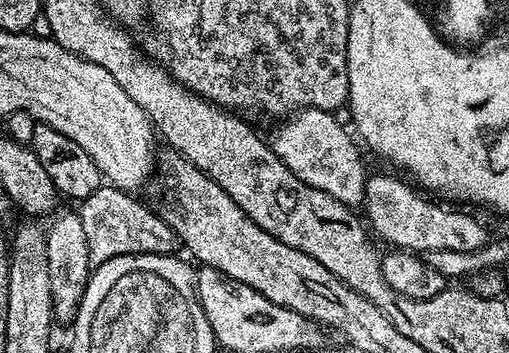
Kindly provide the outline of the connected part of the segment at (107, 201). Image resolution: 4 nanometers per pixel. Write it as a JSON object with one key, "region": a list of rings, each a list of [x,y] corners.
{"region":[[[101,189],[79,200],[80,220],[86,232],[86,246],[90,248],[89,261],[92,265],[123,255],[176,255],[181,250],[180,238],[172,226],[153,208],[152,212],[136,198],[135,194],[127,191]]]}

